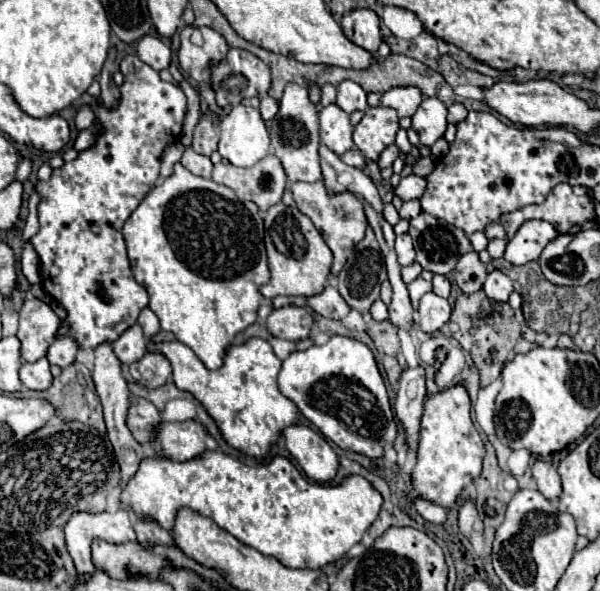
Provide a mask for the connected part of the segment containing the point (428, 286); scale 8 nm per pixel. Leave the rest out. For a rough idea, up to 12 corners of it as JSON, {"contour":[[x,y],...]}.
{"contour":[[422,276],[408,284],[414,314],[420,298],[432,290],[432,282]]}

